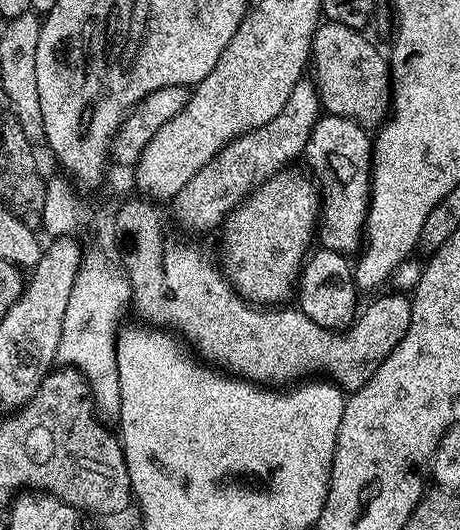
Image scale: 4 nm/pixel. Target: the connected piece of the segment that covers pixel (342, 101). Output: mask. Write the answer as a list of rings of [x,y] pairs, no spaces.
[[[323,20],[310,48],[312,80],[326,113],[347,117],[363,127],[385,122],[392,104],[392,78],[387,58],[366,38],[365,32]]]

